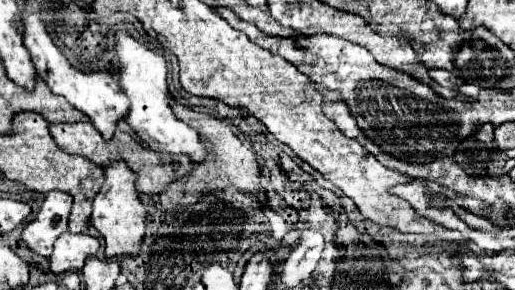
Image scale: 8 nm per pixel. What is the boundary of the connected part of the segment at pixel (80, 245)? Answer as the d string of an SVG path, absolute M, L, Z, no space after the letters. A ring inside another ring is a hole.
M64 233L54 243L54 253L50 257L50 271L52 273L66 273L66 271L80 271L84 267L86 257L96 255L100 243L96 237L90 235L72 235Z

